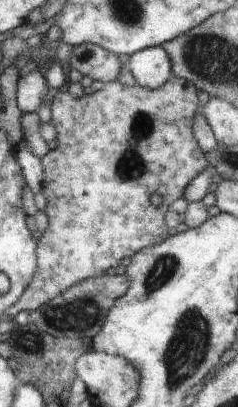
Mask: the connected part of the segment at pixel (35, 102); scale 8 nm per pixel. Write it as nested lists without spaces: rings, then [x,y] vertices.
[[[34,71],[20,80],[19,104],[24,113],[37,113],[46,95],[53,92],[45,75],[41,71]]]

